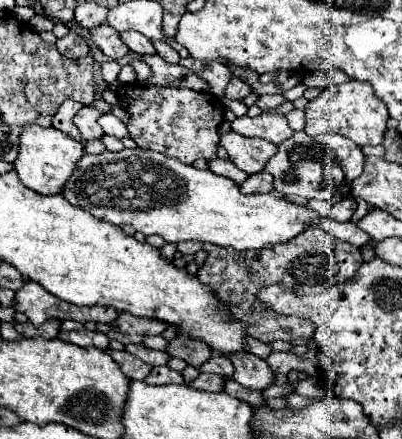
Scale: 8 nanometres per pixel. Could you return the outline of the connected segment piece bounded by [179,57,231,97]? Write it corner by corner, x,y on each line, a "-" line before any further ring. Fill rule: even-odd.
193,57
181,59
179,65
191,69
191,71
197,71
197,75
203,77
213,87
213,93
217,97
223,97
225,87
227,87
227,83
231,79
229,77
229,67
225,67
219,61
201,61
201,59
193,59

